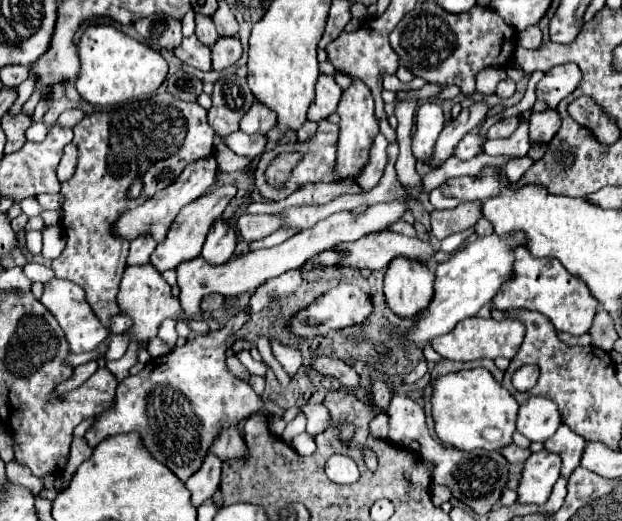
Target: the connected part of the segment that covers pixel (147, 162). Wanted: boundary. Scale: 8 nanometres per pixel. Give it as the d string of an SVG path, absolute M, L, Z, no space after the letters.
M167 91L157 93L145 101L133 101L105 111L95 111L83 117L83 121L77 123L73 131L73 143L79 145L79 163L75 175L61 185L61 193L65 195L63 229L67 237L66 246L61 257L53 259L51 269L55 271L55 277L73 281L85 289L87 301L93 307L97 319L109 329L111 317L121 315L121 309L117 307L117 287L127 267L130 247L129 241L113 235L113 223L119 219L121 213L139 205L141 197L153 197L157 191L169 187L169 183L179 177L187 163L211 155L215 131L209 127L207 111L199 103L179 101Z

